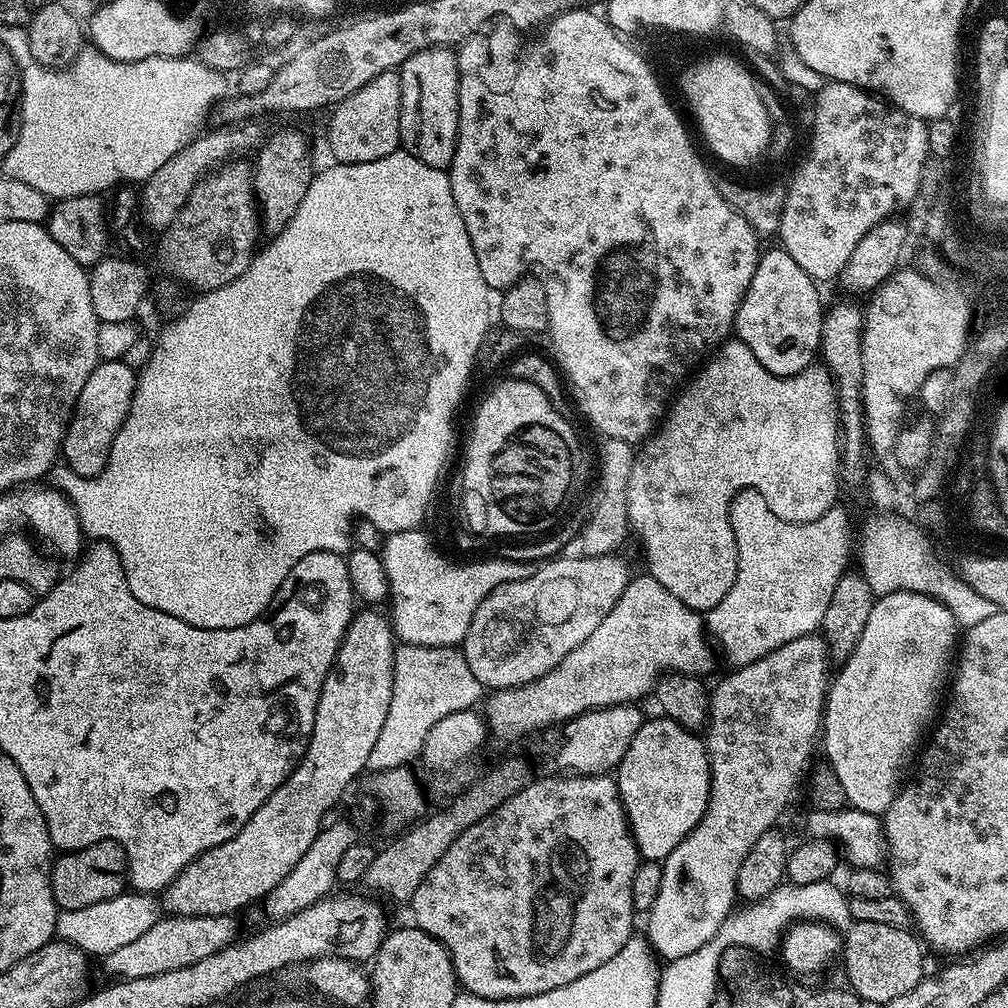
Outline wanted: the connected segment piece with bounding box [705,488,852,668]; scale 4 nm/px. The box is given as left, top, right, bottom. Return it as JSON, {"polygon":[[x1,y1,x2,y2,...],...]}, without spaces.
{"polygon":[[754,488,744,489,733,498,730,520,739,550,737,578,730,592,705,617,709,635,717,647,722,648,731,667,742,667,757,661,786,642,813,635,823,625,826,606,830,606,834,586,838,586,841,576,849,567,852,528,842,508,831,508,825,516,812,522,792,523,781,520,771,512,761,492]]}

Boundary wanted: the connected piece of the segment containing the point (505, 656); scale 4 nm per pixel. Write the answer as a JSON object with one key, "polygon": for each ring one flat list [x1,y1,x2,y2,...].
{"polygon":[[623,555,568,556,541,563,529,576,495,587,470,622,462,651,485,689,517,688,549,673,590,638,632,577]]}

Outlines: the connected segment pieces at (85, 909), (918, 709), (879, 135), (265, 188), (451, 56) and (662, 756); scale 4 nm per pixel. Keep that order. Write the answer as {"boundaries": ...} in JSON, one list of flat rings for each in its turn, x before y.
{"boundaries":[[[125,894,94,906,82,906,82,910,61,911,56,917,56,936,89,957,103,958,121,946,134,942,134,938,139,938,141,934,146,934,146,930,150,930,150,926,154,926,161,916,162,908,155,895]],[[895,592,873,603,866,630,862,630,858,646,843,661,844,669,837,676,835,673,824,702,822,748,824,744,826,763,842,781,851,807,880,816,894,802,905,779,904,767,912,760,912,751,921,747,926,733,937,723,942,708,940,691,943,688,945,691,949,683,957,648,958,625,952,611,942,602,917,592]],[[829,81,817,93,815,100,816,108,812,116,812,141,808,144,808,157,797,166,792,181,786,184,778,244,779,247,786,250,786,254,790,254,790,258,794,258,794,262,798,262,798,266,802,266,802,270,806,270,806,274,810,274,813,280,823,282,823,280,830,279,833,281,839,277,846,262,850,260,850,255,854,254,858,242,862,242,862,238,866,238,866,234,870,234,870,230,874,230,874,226,878,226,883,220,893,219,899,213,896,212,899,208,904,208,907,204,909,207,915,201,922,178,922,166,930,158,930,153,928,150,928,124,925,121,919,120,914,114,906,114,901,108,885,102,863,88,854,87,850,83]],[[284,128,274,133,268,144,266,140,255,156,252,185,256,187,260,223,265,233,275,234,288,225,294,214,298,214,298,206,302,206,302,198,306,198,306,190,310,190,314,167,308,157,308,140,298,129]],[[451,47,427,48,400,65,400,85,402,86,402,106,400,107,400,142,403,151,414,154,426,166,447,169,452,165,456,139,458,138,458,122,460,121,460,71,456,61,457,53]],[[645,719,638,734,630,742,619,768,615,769,614,779,624,812,628,815,628,825,632,827,636,849,645,860,663,862,670,850,674,850,674,846,678,846,678,842,682,842,682,838,686,838,686,834,690,834,690,830,702,822,702,814,706,814,708,795,712,789,712,766,708,762,705,741,697,733,673,720,659,719]]]}

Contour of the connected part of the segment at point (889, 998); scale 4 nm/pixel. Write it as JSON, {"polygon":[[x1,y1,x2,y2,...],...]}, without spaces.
{"polygon":[[855,922,842,940,842,961,848,974,847,983,851,991,869,1005,886,1006,894,1002,894,998,910,994,910,990,914,990,914,986,924,979,923,951,921,941,908,928,882,922]]}

